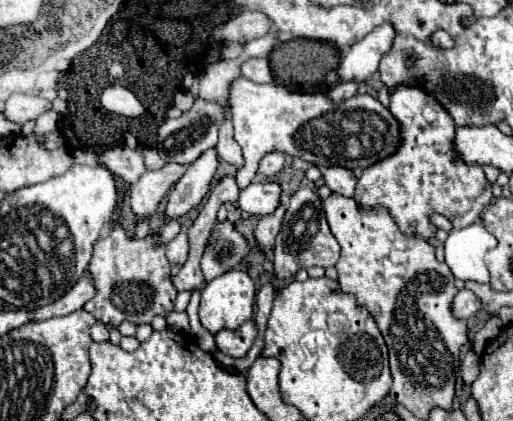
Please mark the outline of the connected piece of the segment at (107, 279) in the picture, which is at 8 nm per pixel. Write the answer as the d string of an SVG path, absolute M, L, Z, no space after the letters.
M171 220L159 228L161 246L155 246L153 234L143 240L133 240L121 230L121 226L113 228L103 240L98 240L89 263L89 273L93 274L97 294L85 304L85 310L99 322L113 328L117 328L123 320L143 324L151 322L157 314L167 316L173 310L177 290L171 284L165 246L179 232L179 226L179 222Z

